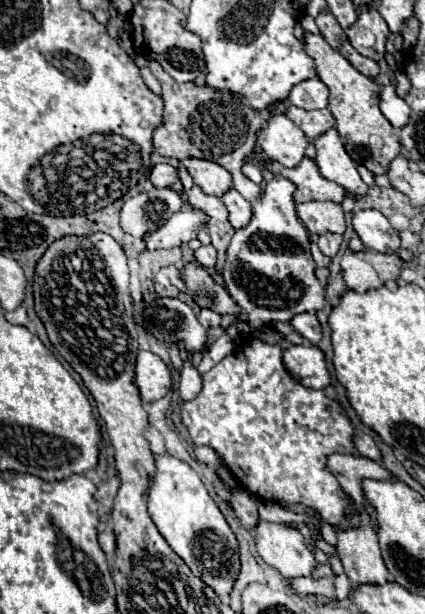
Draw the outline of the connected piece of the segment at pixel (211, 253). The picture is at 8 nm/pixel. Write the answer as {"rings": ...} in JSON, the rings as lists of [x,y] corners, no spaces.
{"rings":[[[209,244],[209,246],[201,246],[199,250],[195,250],[195,260],[197,264],[201,264],[203,268],[213,268],[215,266],[215,248]]]}

